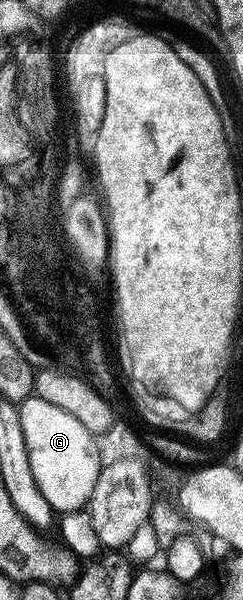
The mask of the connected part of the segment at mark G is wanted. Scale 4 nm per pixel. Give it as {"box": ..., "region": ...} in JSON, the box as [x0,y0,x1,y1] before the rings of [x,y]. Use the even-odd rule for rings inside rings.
{"box":[18,396,103,512],"region":[[[31,396],[18,406],[20,424],[24,430],[24,444],[28,446],[28,460],[32,466],[32,476],[36,478],[36,484],[40,492],[44,494],[44,500],[56,512],[69,512],[71,510],[83,509],[89,503],[92,492],[96,488],[98,473],[103,468],[103,459],[98,459],[98,446],[95,435],[80,424],[80,420],[68,416],[56,404],[48,404],[48,400]]]}

